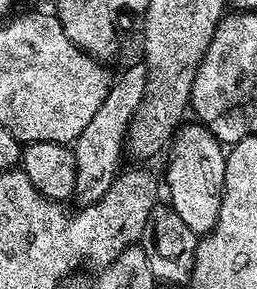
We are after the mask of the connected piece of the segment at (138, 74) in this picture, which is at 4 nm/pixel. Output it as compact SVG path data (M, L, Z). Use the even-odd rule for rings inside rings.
M143 62L132 64L120 77L113 79L108 85L106 102L98 106L94 118L90 118L86 130L78 134L78 138L71 145L76 163L76 190L75 195L80 196L81 205L93 204L102 199L110 190L121 171L120 155L126 152L126 137L128 127L146 94L146 78L148 67Z

